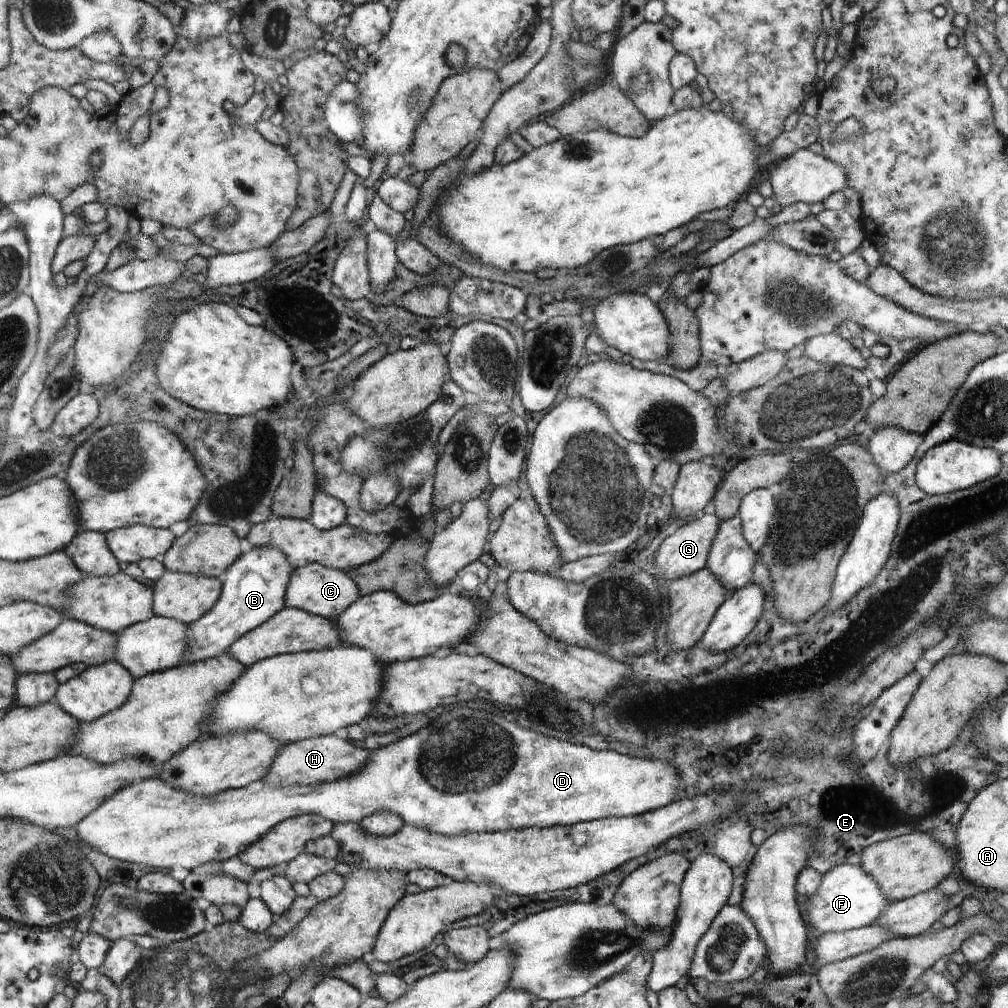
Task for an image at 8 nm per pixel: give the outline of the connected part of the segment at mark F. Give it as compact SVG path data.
M848 863L822 874L819 890L803 902L805 919L816 936L867 927L876 922L890 904L879 884L860 865Z

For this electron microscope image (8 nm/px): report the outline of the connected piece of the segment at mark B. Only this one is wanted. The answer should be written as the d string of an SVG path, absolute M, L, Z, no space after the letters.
M276 545L251 547L222 576L221 598L212 610L189 626L189 656L183 663L207 659L230 651L232 643L283 610L295 567Z

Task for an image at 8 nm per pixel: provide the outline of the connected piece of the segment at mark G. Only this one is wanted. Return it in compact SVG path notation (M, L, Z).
M705 514L688 522L679 523L676 532L667 536L660 545L655 556L655 565L662 579L668 579L669 582L688 576L707 566L709 562L709 553L712 552L712 546L720 531L720 518L715 514Z

